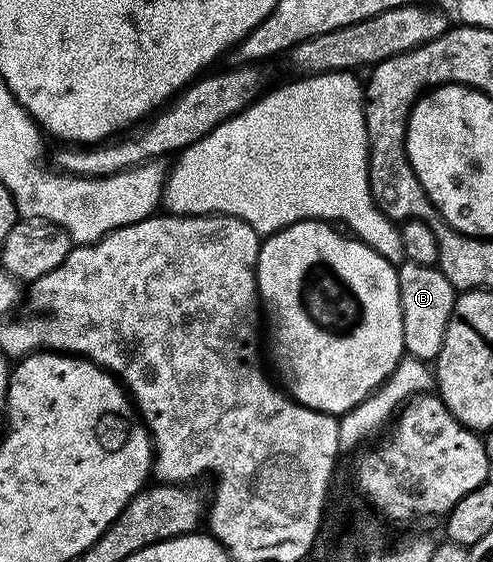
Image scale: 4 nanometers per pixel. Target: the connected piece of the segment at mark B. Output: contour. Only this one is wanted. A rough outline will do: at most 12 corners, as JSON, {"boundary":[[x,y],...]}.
{"boundary":[[398,264],[403,350],[441,353],[457,288],[438,266]]}

